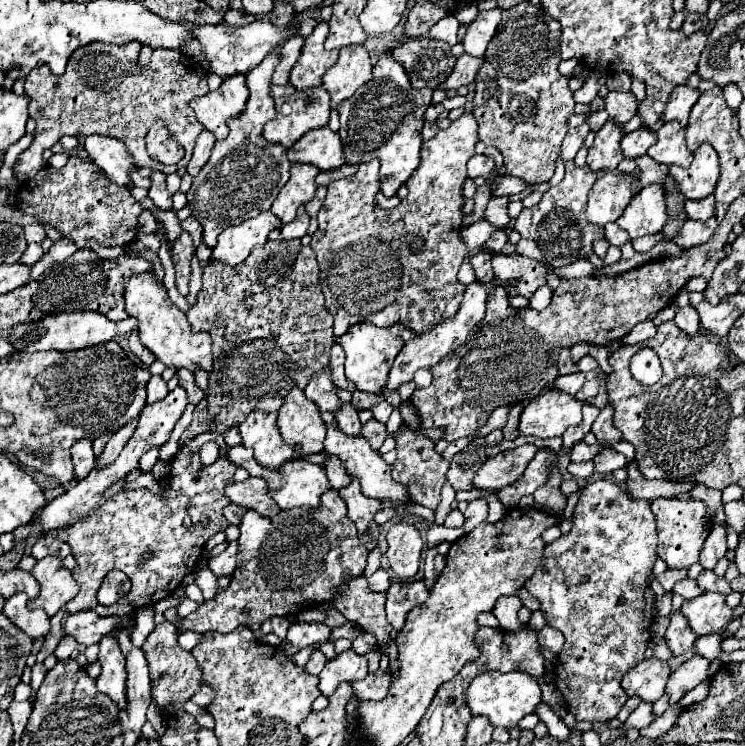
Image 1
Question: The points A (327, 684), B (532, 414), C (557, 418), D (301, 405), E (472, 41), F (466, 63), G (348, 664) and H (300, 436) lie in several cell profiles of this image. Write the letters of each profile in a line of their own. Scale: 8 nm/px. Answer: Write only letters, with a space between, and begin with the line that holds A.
A G
B C
D H
E
F

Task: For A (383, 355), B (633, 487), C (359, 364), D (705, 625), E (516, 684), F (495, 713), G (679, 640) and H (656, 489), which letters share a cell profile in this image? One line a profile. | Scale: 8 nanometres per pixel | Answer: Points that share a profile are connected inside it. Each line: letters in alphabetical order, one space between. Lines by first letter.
A C
B H
D
E F
G

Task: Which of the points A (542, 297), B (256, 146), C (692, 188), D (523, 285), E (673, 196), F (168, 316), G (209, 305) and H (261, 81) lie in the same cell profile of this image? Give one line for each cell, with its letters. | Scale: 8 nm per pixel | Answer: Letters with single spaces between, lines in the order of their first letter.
A
B H
C
D
E
F
G

